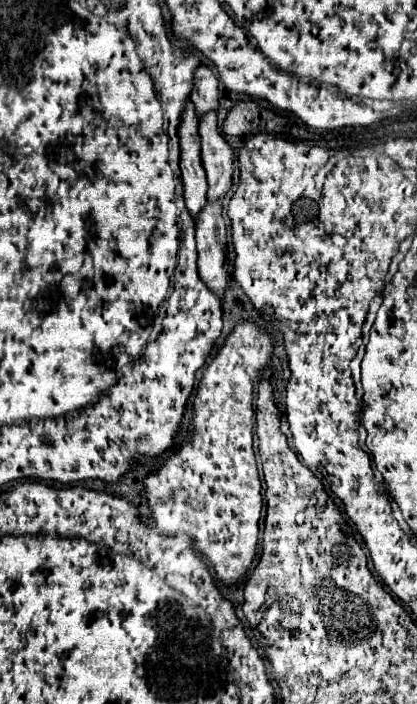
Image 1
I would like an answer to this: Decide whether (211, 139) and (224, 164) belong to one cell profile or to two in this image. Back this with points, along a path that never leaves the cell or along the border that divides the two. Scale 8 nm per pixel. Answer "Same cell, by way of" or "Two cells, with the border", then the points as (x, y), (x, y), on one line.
Same cell, by way of (225, 149)

